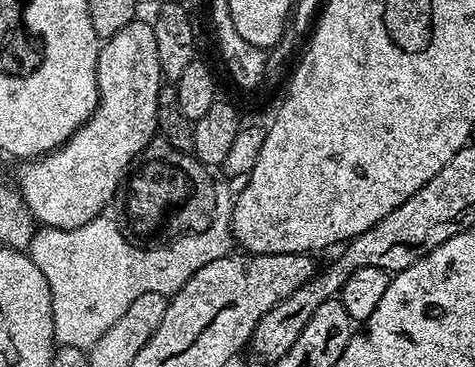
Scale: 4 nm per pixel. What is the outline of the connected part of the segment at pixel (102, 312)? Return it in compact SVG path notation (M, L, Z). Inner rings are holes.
M219 209L214 215L214 223L204 232L192 234L187 232L183 238L175 238L173 242L155 245L153 248L143 248L135 244L107 216L93 218L88 224L71 230L57 230L51 226L35 229L29 256L44 272L44 280L48 280L48 288L52 296L52 320L54 321L54 340L58 346L71 346L89 351L90 347L128 312L128 304L136 300L136 296L144 296L146 292L173 296L204 264L212 264L212 260L220 260L231 253L235 245L234 236L230 229L230 210Z

